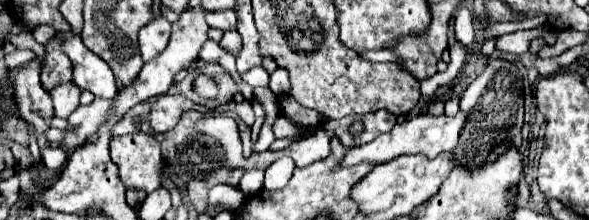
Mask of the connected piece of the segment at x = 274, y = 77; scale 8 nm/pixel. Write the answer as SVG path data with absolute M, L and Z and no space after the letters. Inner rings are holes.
M276 68L272 74L270 74L270 90L276 94L276 96L282 96L282 94L288 94L290 92L290 74L286 68Z

